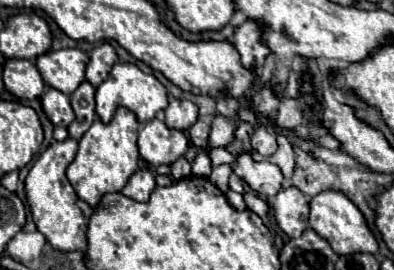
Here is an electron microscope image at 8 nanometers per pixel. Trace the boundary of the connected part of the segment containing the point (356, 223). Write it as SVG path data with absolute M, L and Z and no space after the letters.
M326 190L320 192L318 196L314 196L310 200L310 226L324 238L328 240L328 244L332 246L332 250L336 254L358 254L358 252L368 252L368 254L376 254L378 252L378 242L372 234L372 230L368 228L362 212L356 208L356 204L346 198L346 194L342 192L334 192L334 190Z

